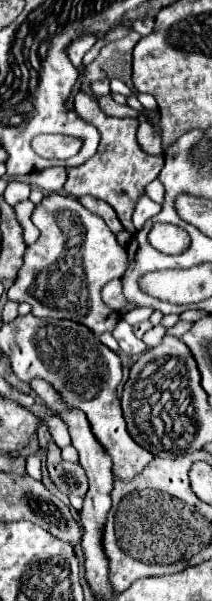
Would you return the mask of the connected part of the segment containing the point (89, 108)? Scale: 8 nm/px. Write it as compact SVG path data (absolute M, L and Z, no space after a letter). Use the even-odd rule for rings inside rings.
M82 90L76 94L74 106L76 106L76 112L84 120L92 122L100 130L102 138L100 138L98 152L90 160L80 164L78 168L68 168L68 180L64 184L64 192L68 196L74 196L74 198L90 194L94 198L100 198L100 200L108 202L118 212L118 218L120 218L122 226L128 232L134 234L134 226L132 226L134 202L138 200L138 194L144 194L146 184L150 184L160 174L160 170L164 166L164 158L150 156L138 146L138 142L136 142L138 120L136 118L112 118L112 116L106 116L98 108L96 100L90 94L82 92Z

